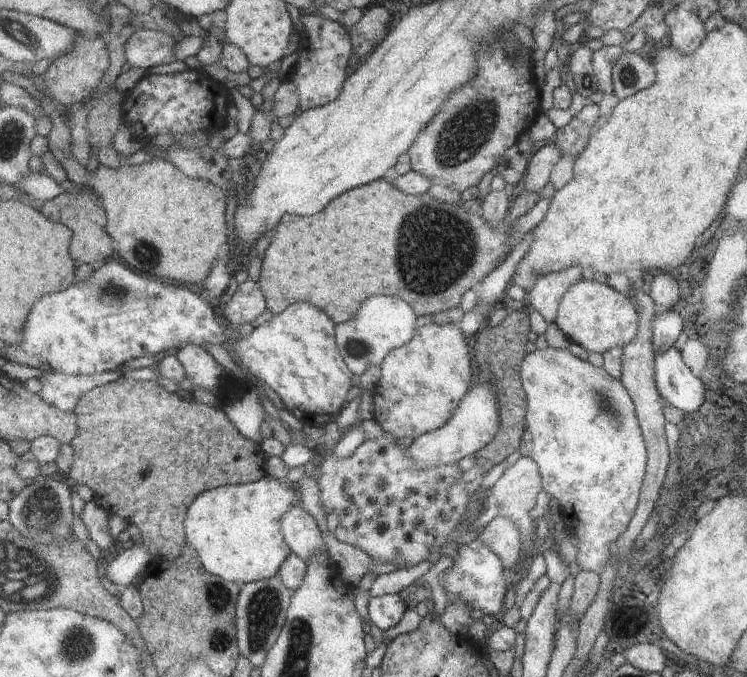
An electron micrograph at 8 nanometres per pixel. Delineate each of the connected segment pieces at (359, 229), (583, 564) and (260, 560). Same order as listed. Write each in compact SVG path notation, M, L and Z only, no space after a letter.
M378 180L367 185L363 185L359 188L349 190L349 192L339 196L331 202L331 206L327 206L327 210L323 210L323 214L317 214L313 218L299 218L299 216L287 216L283 217L280 222L277 231L274 232L270 245L267 250L269 254L264 257L264 260L260 268L260 277L258 283L260 284L263 294L266 298L268 309L273 311L276 315L281 314L283 308L289 308L293 302L311 302L315 306L319 306L321 310L325 310L335 324L349 322L361 306L361 302L373 294L389 294L389 296L397 296L399 300L404 300L411 305L411 308L418 313L419 316L429 315L432 316L437 312L443 312L451 308L459 307L461 304L461 298L467 290L477 291L481 286L484 278L489 276L500 264L503 262L503 258L507 258L511 250L511 236L509 236L509 230L513 226L513 222L517 222L521 216L525 216L529 210L541 200L541 193L535 194L535 192L529 192L529 190L519 189L514 195L514 199L509 209L509 216L507 220L503 222L501 226L493 228L489 226L486 218L483 218L481 213L465 212L462 207L454 204L447 204L446 202L439 202L437 198L431 198L427 193L420 195L408 195L403 194L403 191L397 190L387 180Z
M546 347L542 350L536 350L531 354L526 355L521 365L521 374L523 388L525 389L527 402L526 430L531 434L531 445L529 446L529 456L540 466L542 476L542 488L548 492L551 497L558 500L558 504L562 507L561 514L565 514L569 518L565 522L571 534L577 538L577 554L575 562L580 571L595 572L599 576L599 572L605 568L605 565L610 560L609 544L622 536L623 530L626 529L630 518L638 503L639 491L643 484L643 477L646 465L646 448L644 440L637 422L637 417L634 413L634 406L627 394L626 387L622 382L611 378L603 367L595 367L588 361L577 358L571 351L566 348L563 350L555 350L555 348Z
M266 476L244 485L225 485L200 494L190 506L186 518L186 537L199 553L203 564L211 574L236 582L240 586L273 578L282 569L291 548L282 533L283 514L298 502L294 499L296 486Z

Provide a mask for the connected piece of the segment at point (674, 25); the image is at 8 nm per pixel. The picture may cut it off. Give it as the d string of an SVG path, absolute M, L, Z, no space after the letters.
M691 5L675 6L669 17L669 36L666 43L670 44L681 54L691 54L705 38L704 26L696 14L689 12Z

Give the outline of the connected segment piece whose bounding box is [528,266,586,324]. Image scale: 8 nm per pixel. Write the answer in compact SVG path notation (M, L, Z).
M572 266L561 272L543 274L535 282L535 288L528 292L530 304L541 314L547 324L556 324L559 307L567 290L575 282L579 282L585 274L582 267Z

